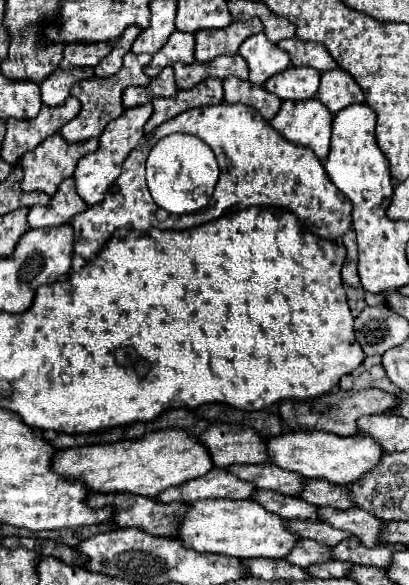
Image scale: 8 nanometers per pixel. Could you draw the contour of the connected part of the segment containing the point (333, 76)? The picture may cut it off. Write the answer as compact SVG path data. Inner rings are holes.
M342 68L322 72L320 78L320 88L318 88L318 98L320 102L332 112L340 112L342 108L350 104L360 104L364 102L364 94L356 80Z

